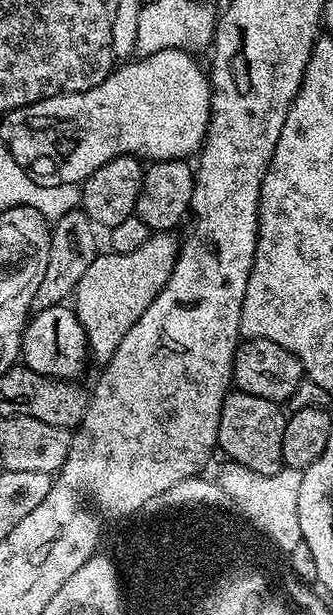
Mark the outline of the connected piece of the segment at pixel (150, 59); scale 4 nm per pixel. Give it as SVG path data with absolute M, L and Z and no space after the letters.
M175 48L159 51L157 54L147 54L140 59L130 60L128 63L121 63L116 66L110 72L107 79L103 79L103 83L99 83L95 87L91 87L91 91L83 91L82 93L69 93L69 99L75 99L77 103L71 103L69 105L75 105L75 113L65 113L65 117L93 117L93 133L85 135L81 133L79 129L75 129L75 125L55 125L57 131L65 131L65 137L73 137L73 141L79 141L81 147L55 147L57 151L51 151L49 149L43 149L43 153L47 153L43 159L41 159L41 165L49 165L49 163L55 163L55 165L75 165L75 163L83 163L83 181L88 179L92 173L99 171L99 167L103 167L103 163L111 163L111 159L116 157L135 157L145 163L152 163L155 161L180 161L182 159L189 159L194 156L200 150L201 146L205 144L205 132L209 126L209 78L206 70L201 69L201 65L196 61L192 52L186 51L184 48Z

